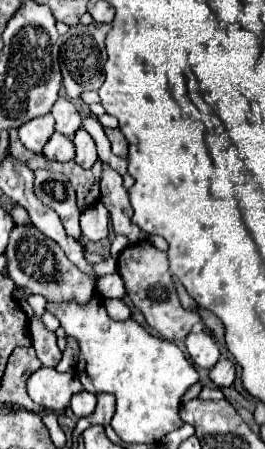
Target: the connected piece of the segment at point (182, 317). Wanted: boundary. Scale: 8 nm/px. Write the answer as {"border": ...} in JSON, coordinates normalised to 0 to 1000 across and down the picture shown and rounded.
{"border":[[[558,535],[491,543],[445,575],[445,601],[475,633],[498,677],[543,699],[566,731],[581,731],[611,753],[626,753],[642,762],[679,762],[709,748],[725,726],[740,717],[755,717],[755,699],[694,690],[664,659],[664,641],[657,641],[657,628],[649,628],[642,601],[634,601],[626,561],[589,557]]]}

